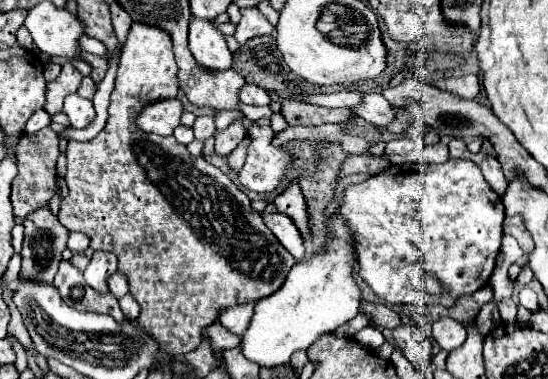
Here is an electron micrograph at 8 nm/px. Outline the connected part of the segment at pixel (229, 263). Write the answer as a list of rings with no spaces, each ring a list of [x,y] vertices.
[[[133,23],[127,35],[127,41],[123,45],[121,51],[121,61],[119,61],[119,69],[117,69],[117,79],[115,79],[115,89],[111,93],[111,105],[109,105],[109,119],[105,129],[91,141],[69,141],[67,145],[67,187],[69,187],[69,195],[61,201],[61,211],[59,211],[59,221],[69,229],[69,231],[83,231],[91,237],[91,249],[105,249],[105,251],[113,251],[119,257],[119,273],[127,277],[129,283],[129,295],[133,295],[133,299],[139,301],[141,305],[141,315],[135,319],[137,327],[149,335],[153,335],[157,339],[157,343],[161,345],[161,349],[165,349],[165,353],[169,353],[171,357],[179,357],[185,355],[189,351],[193,351],[199,345],[199,333],[205,325],[213,323],[217,317],[217,309],[219,307],[229,307],[229,305],[237,305],[237,303],[245,303],[245,301],[259,301],[271,293],[275,293],[289,269],[295,265],[295,259],[283,249],[283,245],[273,237],[273,233],[269,233],[267,225],[263,223],[261,215],[257,211],[253,211],[249,197],[215,165],[211,165],[207,159],[203,157],[191,157],[187,147],[177,143],[175,137],[159,137],[159,135],[149,135],[145,131],[141,131],[135,125],[135,117],[139,113],[139,109],[151,101],[158,101],[166,98],[175,98],[179,91],[177,79],[178,67],[175,65],[175,57],[173,57],[173,41],[169,41],[169,33],[165,33],[163,29],[157,29],[153,25],[141,25],[141,23]]]

